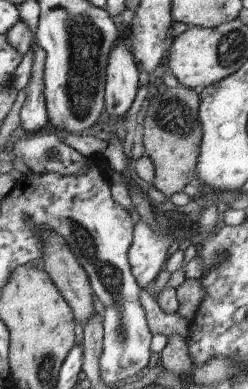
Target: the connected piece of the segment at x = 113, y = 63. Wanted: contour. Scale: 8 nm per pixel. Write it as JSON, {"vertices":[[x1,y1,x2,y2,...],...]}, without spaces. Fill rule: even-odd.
{"vertices":[[123,39,112,46,108,56,104,82,104,107,111,118,124,118,125,112,129,110,137,94,138,72,129,47]]}

